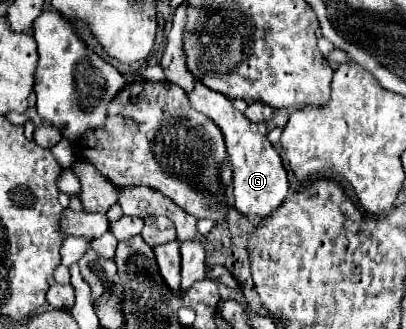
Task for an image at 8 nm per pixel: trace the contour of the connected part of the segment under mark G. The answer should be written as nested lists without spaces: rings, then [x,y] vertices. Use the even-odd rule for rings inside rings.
[[[195,82],[195,90],[189,94],[191,106],[211,118],[223,138],[227,148],[227,158],[231,160],[233,168],[233,198],[235,198],[235,210],[243,216],[265,216],[271,214],[289,194],[289,180],[283,166],[283,160],[275,146],[269,142],[265,134],[259,134],[257,124],[249,122],[241,112],[233,108],[233,102],[209,88],[205,88],[201,82]]]

